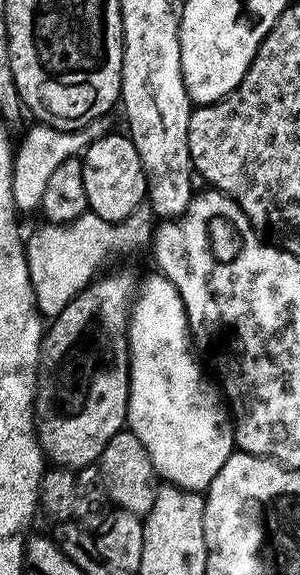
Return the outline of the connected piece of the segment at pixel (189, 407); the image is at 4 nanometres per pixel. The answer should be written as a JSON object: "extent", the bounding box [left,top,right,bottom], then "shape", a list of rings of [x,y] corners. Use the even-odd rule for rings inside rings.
{"extent":[127,272,235,492],"shape":[[[160,272],[152,273],[147,275],[146,278],[142,277],[140,279],[139,289],[136,298],[133,300],[133,308],[130,315],[129,413],[127,415],[127,426],[135,436],[139,436],[139,440],[143,440],[143,448],[147,448],[147,452],[151,456],[151,464],[166,483],[180,486],[183,490],[201,492],[209,487],[211,480],[215,480],[219,468],[223,468],[223,464],[227,461],[229,455],[234,453],[235,443],[233,441],[231,414],[223,401],[222,395],[219,393],[218,387],[214,383],[214,387],[209,383],[208,376],[201,371],[201,366],[197,363],[196,356],[193,355],[195,339],[189,329],[189,317],[185,311],[183,300],[179,296],[179,288],[175,288],[175,284],[165,278],[164,274]]]}

